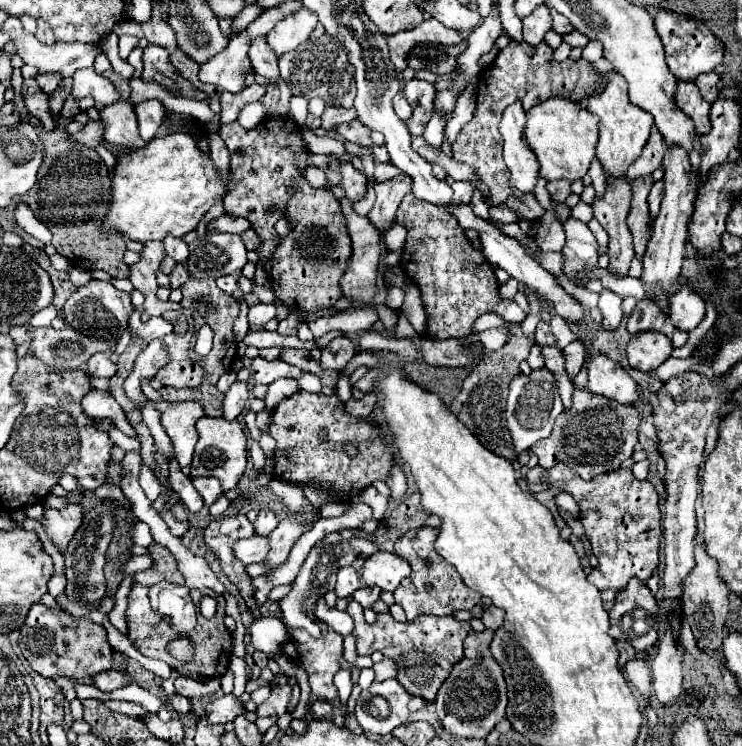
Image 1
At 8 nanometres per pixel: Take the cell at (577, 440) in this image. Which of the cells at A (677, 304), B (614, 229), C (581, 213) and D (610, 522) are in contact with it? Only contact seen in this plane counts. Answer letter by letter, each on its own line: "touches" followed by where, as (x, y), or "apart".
A: apart
B: apart
C: apart
D: touches (580, 475)

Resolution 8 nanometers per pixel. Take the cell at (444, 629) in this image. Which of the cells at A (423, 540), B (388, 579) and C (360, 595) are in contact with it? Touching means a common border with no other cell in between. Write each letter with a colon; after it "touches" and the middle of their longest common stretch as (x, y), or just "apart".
A: touches (429, 614)
B: apart
C: touches (359, 603)

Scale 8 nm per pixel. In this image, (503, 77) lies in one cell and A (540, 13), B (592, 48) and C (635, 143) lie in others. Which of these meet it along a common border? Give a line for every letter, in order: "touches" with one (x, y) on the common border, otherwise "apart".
A: touches (532, 45)
B: touches (586, 60)
C: touches (598, 89)

